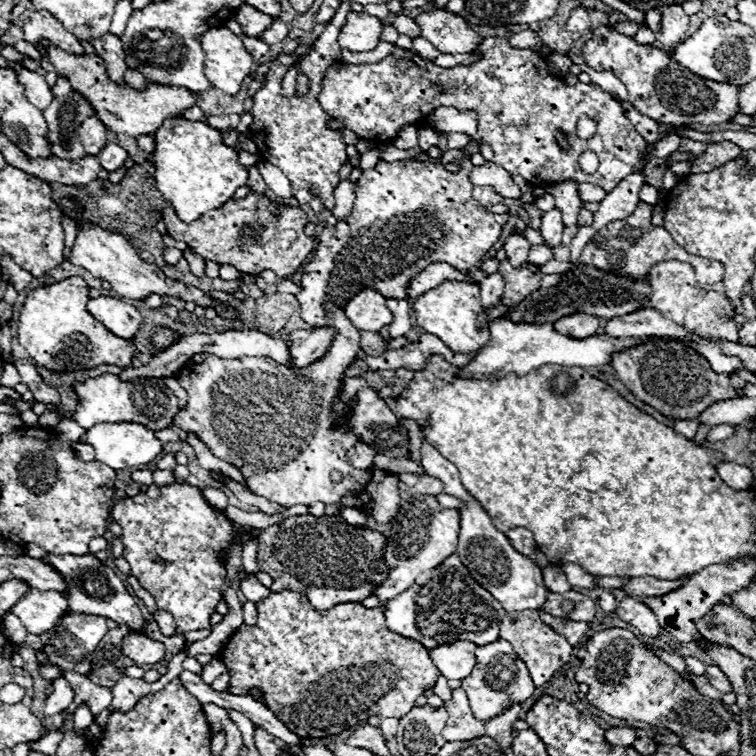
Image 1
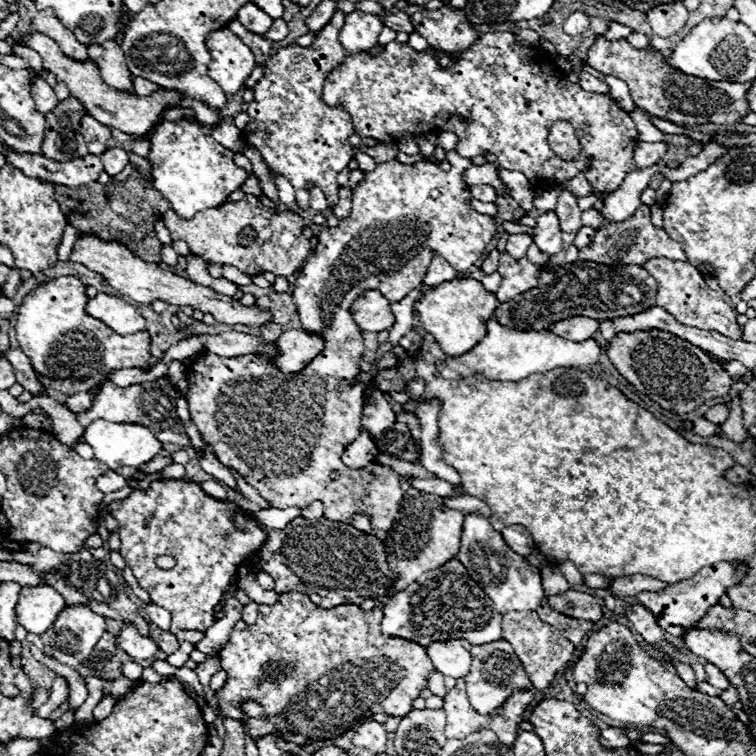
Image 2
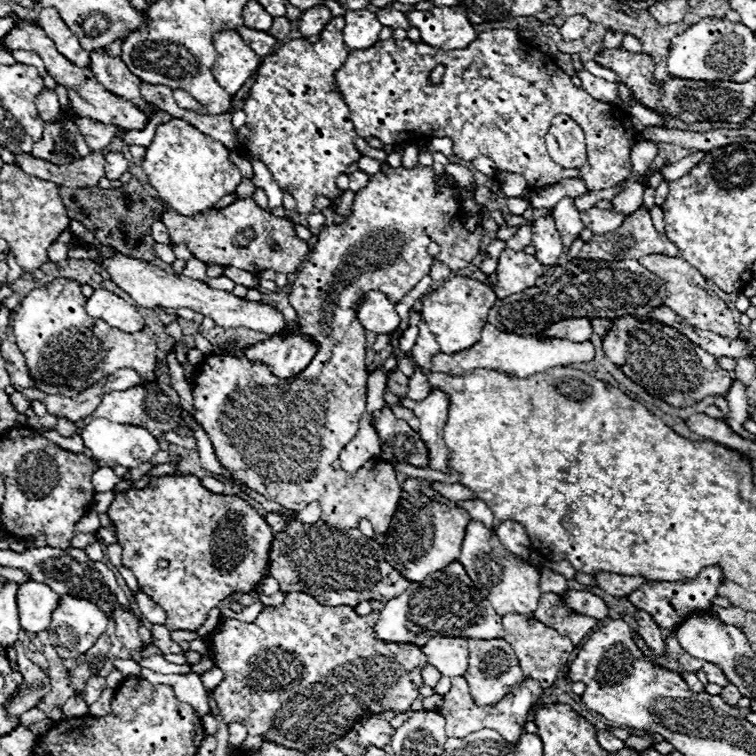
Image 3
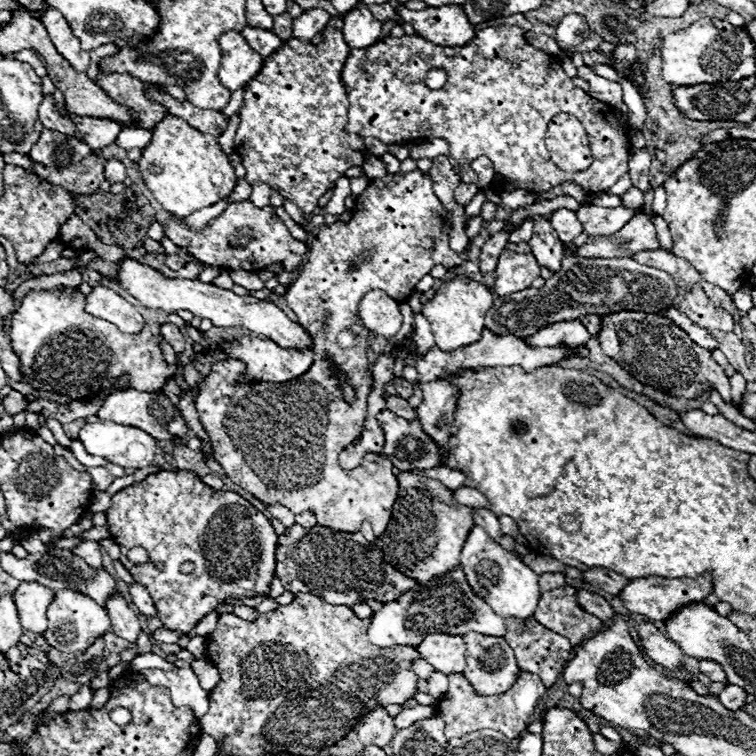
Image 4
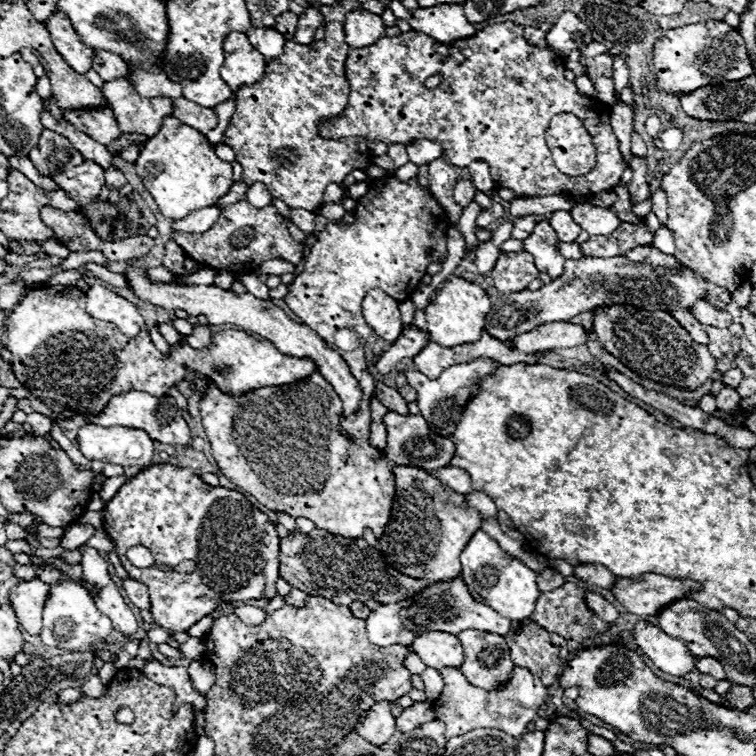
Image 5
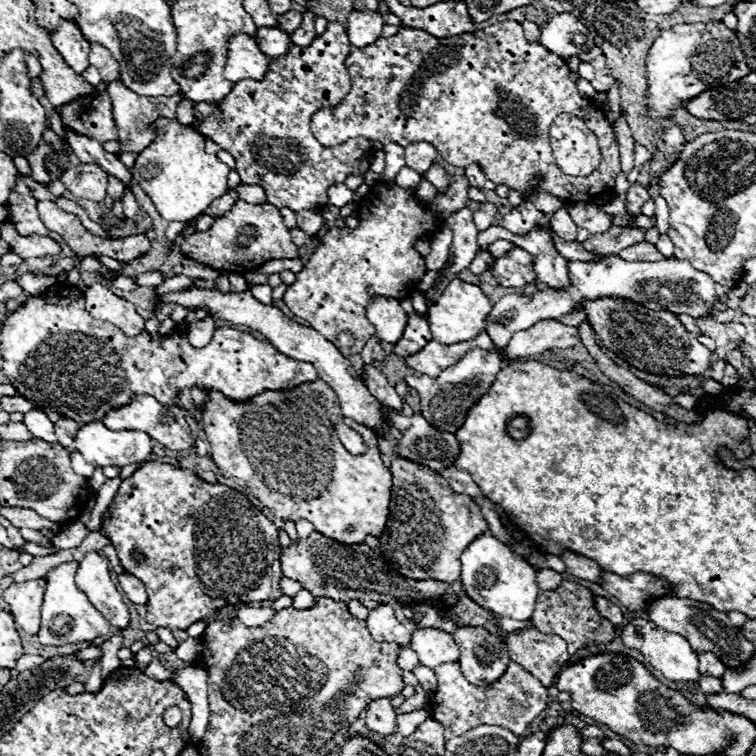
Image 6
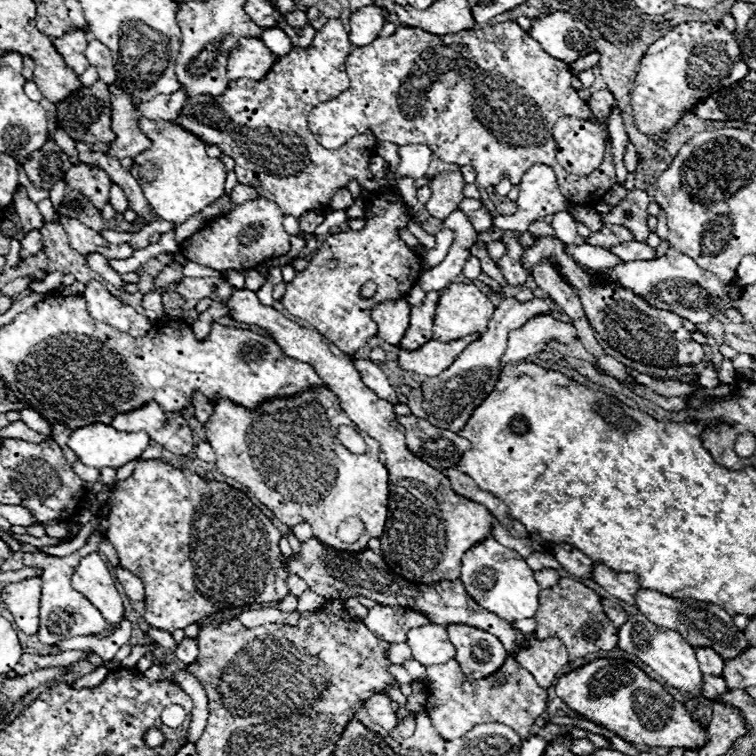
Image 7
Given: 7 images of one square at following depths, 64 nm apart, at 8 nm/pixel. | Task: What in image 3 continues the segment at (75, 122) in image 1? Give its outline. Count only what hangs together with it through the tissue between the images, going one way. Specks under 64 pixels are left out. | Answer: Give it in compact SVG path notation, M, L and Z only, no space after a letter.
M68 118L64 124L46 124L42 140L38 140L32 148L34 158L42 158L56 166L70 164L78 158L88 156L92 150L84 142L76 124Z

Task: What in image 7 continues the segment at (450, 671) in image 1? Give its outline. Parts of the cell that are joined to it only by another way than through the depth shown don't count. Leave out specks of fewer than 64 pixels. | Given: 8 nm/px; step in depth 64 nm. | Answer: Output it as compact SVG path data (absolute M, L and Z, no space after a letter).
M426 624L426 626L412 628L406 634L406 644L410 646L412 656L422 666L448 662L456 654L454 646L448 640L446 630L442 626L438 626L438 624Z

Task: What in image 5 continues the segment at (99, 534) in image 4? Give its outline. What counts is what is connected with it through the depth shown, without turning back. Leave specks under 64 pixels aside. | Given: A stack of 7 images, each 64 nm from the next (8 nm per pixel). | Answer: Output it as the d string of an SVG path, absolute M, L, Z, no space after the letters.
M76 522L76 524L72 524L72 526L66 528L64 536L60 538L60 548L68 548L68 550L78 548L78 546L82 546L88 538L92 538L94 532L96 532L94 526L90 526L90 524L82 524L82 522Z

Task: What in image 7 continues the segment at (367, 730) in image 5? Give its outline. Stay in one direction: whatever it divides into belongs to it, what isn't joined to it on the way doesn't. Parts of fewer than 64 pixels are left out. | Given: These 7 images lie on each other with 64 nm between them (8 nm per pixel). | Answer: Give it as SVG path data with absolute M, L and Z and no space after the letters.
M384 692L372 694L372 696L364 702L364 706L368 708L370 718L372 718L376 724L380 724L382 728L386 728L388 732L396 728L396 712L392 710L390 704L392 704L392 700L390 700L388 694L384 694Z

